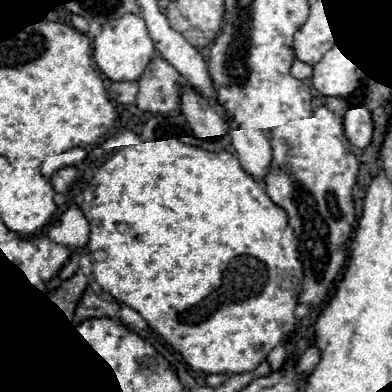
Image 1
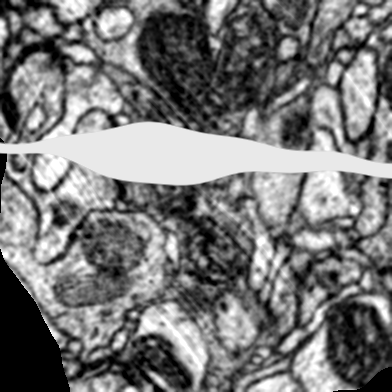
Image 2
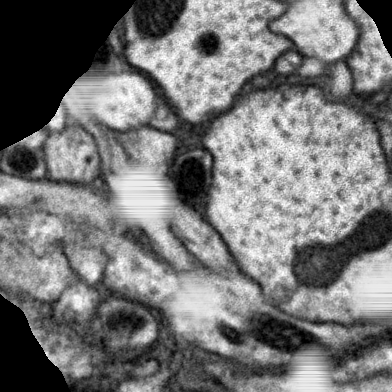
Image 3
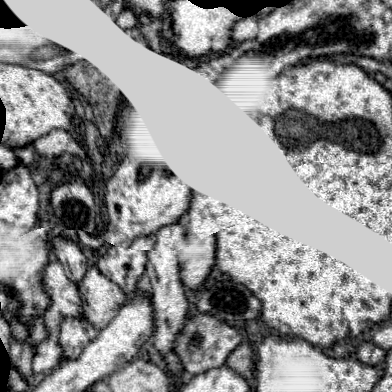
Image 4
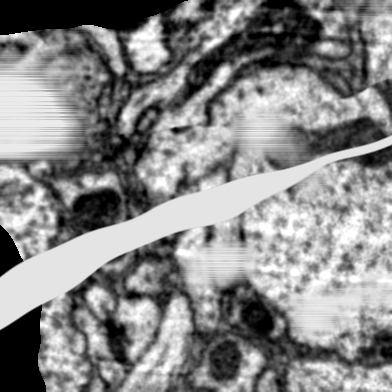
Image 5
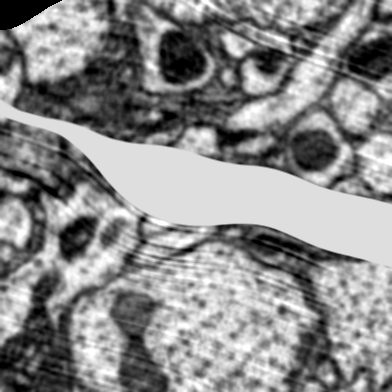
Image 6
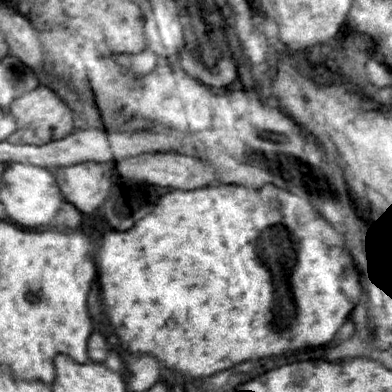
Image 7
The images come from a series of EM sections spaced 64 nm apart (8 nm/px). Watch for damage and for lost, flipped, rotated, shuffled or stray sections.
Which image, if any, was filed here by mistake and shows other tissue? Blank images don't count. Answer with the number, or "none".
2

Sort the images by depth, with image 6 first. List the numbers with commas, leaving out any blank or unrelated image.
6, 5, 4, 3, 7, 1

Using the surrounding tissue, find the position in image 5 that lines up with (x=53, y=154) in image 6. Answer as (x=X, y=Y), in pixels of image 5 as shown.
(x=92, y=95)

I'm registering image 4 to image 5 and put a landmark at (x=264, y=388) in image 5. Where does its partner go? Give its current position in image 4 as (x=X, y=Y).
(x=233, y=365)

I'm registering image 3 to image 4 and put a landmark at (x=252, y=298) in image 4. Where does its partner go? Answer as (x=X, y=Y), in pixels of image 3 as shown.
(x=207, y=167)

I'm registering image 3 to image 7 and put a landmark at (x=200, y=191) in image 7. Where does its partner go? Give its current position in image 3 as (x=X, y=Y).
(x=226, y=240)

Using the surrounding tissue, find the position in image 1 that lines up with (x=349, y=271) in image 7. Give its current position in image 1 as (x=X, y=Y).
(x=263, y=348)

